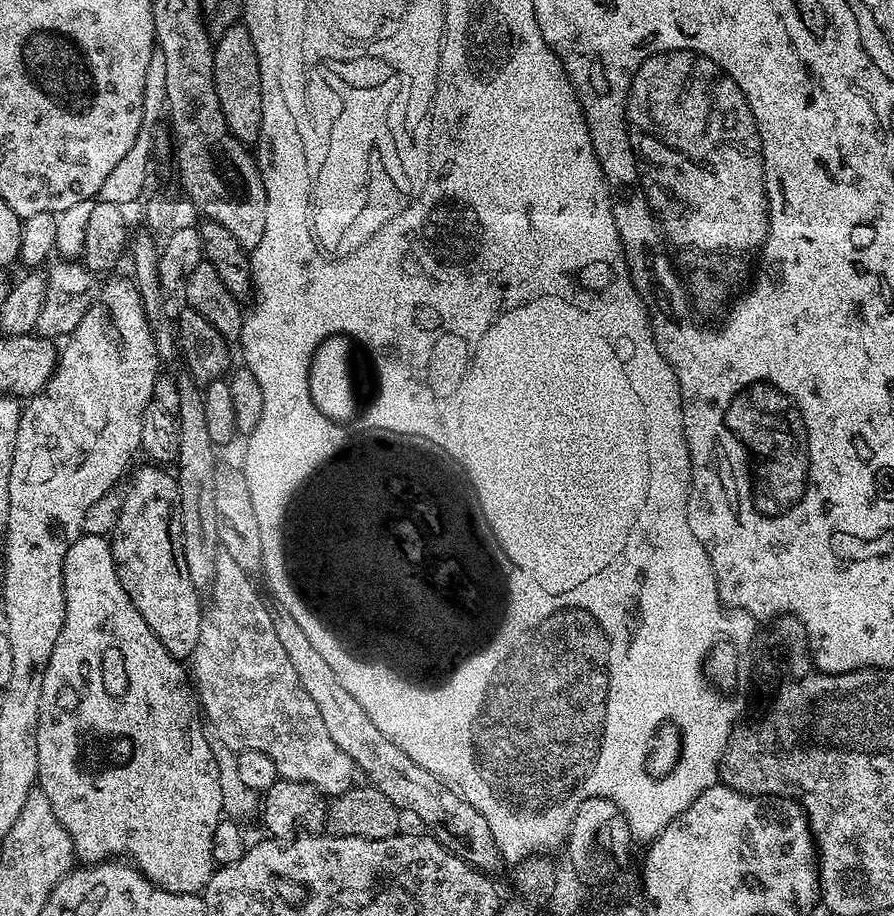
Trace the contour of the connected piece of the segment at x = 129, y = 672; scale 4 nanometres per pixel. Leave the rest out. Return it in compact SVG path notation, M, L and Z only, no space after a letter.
M81 534L66 550L66 558L62 566L62 582L66 598L66 620L62 622L62 634L58 634L58 642L54 642L54 654L50 654L50 662L46 666L46 678L42 678L42 702L38 706L38 788L50 798L50 806L54 806L54 814L58 814L58 822L70 834L72 845L76 851L75 859L85 865L103 864L113 858L127 858L141 874L156 887L167 892L190 894L203 893L204 887L210 882L214 871L212 858L212 839L214 826L225 815L222 802L222 789L219 786L219 768L206 744L202 734L202 712L198 707L198 697L190 683L189 673L185 665L158 642L154 630L146 626L146 618L138 614L138 606L130 602L130 594L122 590L122 582L118 582L116 563L112 557L111 543L103 536Z

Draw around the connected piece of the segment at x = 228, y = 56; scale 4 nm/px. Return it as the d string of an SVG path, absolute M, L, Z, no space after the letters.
M243 22L236 23L230 26L224 34L215 37L212 57L214 58L214 90L218 90L218 106L222 106L222 118L226 118L226 126L230 128L230 134L234 134L234 138L240 140L245 146L255 145L260 139L262 130L262 74L258 70L258 50L254 50L254 38L250 38L250 30L247 26Z

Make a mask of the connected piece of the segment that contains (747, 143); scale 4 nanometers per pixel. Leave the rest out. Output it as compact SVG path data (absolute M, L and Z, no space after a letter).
M674 50L673 52L654 52L647 56L638 66L638 70L632 79L632 85L628 91L628 107L626 109L626 119L633 129L639 130L641 133L656 136L665 144L674 150L678 150L682 155L688 156L691 160L695 160L697 164L705 165L716 172L719 176L739 176L747 177L747 172L752 172L761 167L764 162L762 154L762 142L758 134L758 126L754 114L750 110L750 106L746 102L746 98L742 94L742 90L738 86L738 82L734 82L734 78L730 78L717 66L709 56L704 56L701 52L687 52L686 50Z

